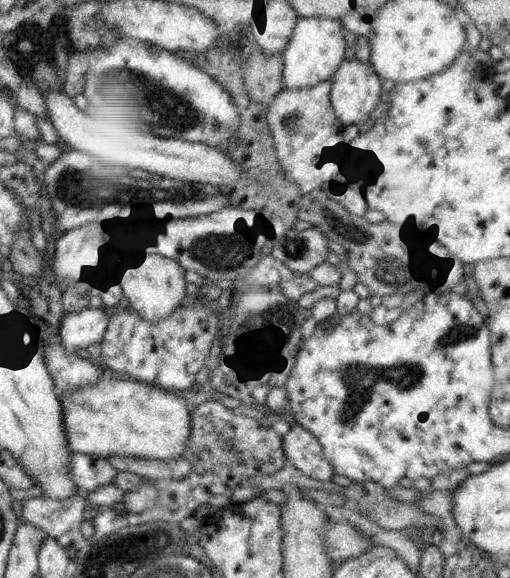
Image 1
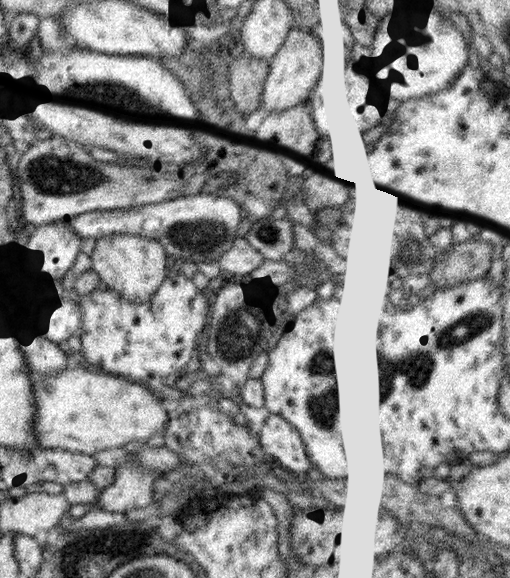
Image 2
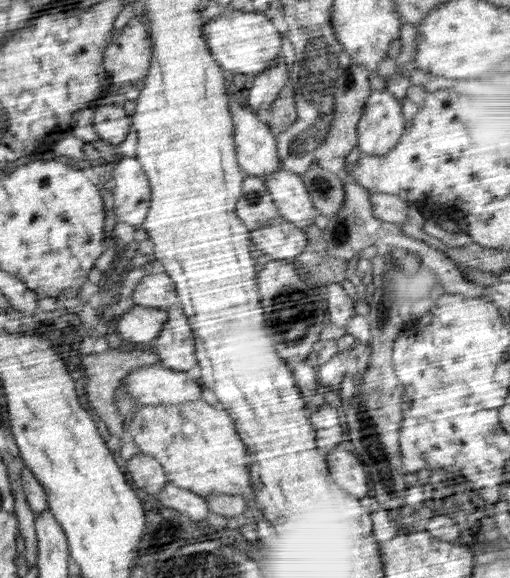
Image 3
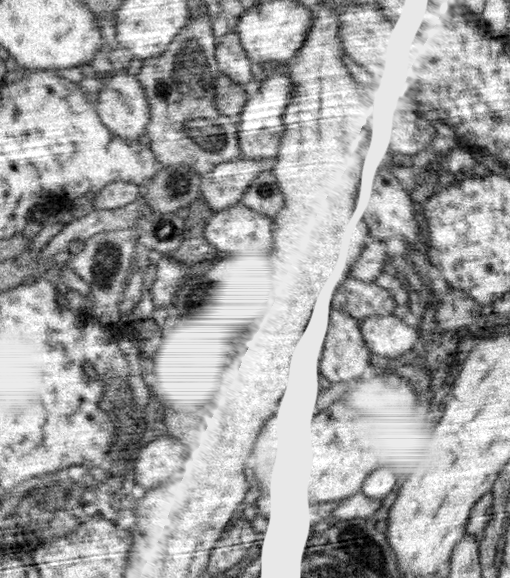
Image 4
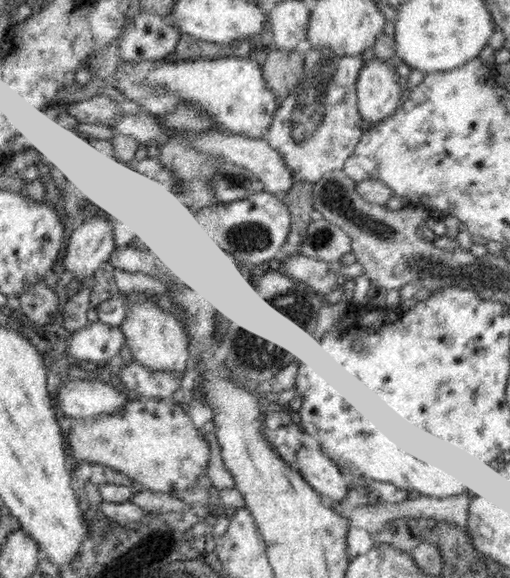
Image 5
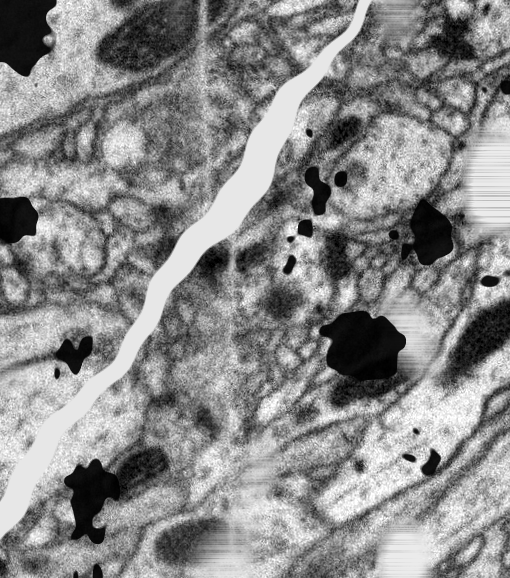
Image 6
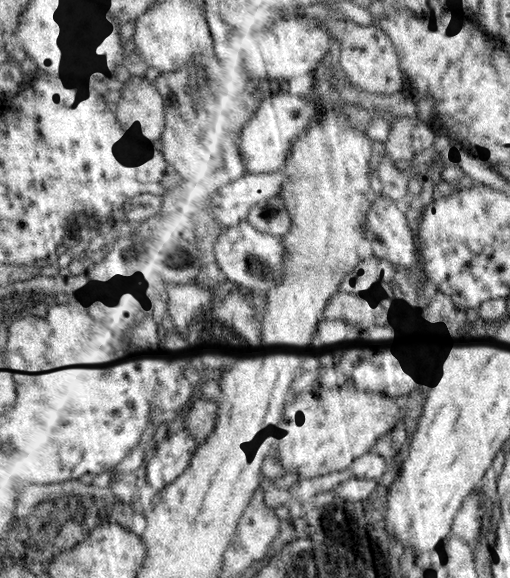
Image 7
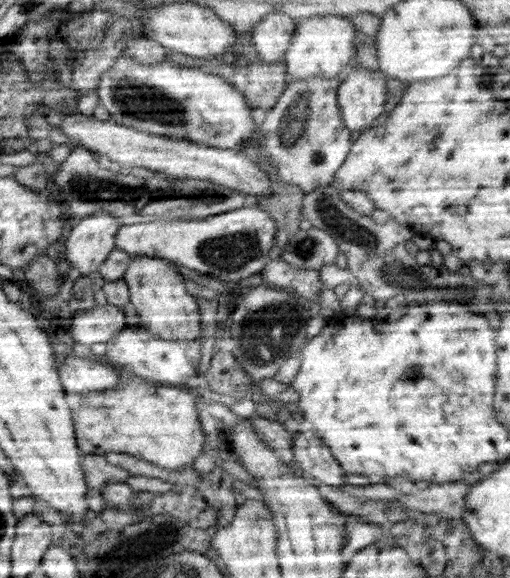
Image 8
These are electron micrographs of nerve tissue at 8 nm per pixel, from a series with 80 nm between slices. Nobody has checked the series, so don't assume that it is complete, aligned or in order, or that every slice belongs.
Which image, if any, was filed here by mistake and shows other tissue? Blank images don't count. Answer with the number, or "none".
6

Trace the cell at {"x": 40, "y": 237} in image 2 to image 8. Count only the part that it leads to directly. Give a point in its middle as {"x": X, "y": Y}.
{"x": 91, "y": 244}

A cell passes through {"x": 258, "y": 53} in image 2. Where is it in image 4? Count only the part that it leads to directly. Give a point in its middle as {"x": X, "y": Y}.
{"x": 230, "y": 58}

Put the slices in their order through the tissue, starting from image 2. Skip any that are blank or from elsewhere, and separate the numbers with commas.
2, 1, 8, 5, 7, 4, 3

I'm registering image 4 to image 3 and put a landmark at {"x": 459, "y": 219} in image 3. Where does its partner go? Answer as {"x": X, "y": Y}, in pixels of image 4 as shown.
{"x": 29, "y": 206}

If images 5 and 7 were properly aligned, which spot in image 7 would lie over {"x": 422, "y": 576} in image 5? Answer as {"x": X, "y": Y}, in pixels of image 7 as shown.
{"x": 76, "y": 563}

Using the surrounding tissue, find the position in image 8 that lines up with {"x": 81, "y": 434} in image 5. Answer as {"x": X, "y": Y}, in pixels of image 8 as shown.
{"x": 96, "y": 414}

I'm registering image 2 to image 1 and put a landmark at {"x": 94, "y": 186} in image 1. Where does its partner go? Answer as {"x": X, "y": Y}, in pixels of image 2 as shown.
{"x": 78, "y": 172}

